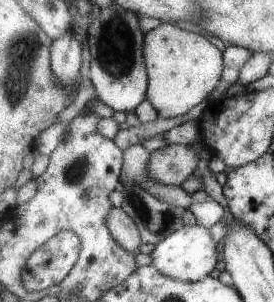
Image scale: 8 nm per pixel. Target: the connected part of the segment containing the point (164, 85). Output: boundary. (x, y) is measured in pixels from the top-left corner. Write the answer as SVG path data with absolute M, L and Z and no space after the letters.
M161 23L149 31L145 37L145 57L149 70L147 101L157 111L159 119L171 119L186 115L192 107L200 105L204 100L209 101L214 89L221 84L225 72L224 52L222 53L208 37L200 35L195 29L189 27Z

